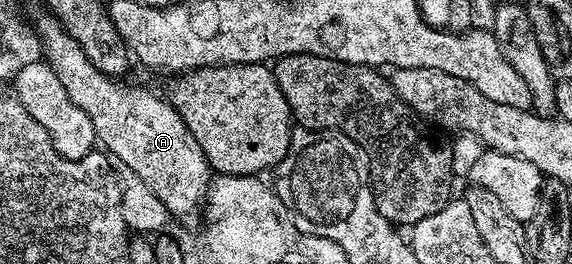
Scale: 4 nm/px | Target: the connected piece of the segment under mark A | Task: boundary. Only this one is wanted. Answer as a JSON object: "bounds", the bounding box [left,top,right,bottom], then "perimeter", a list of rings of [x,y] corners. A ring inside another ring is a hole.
{"bounds":[38,18,210,217],"perimeter":[[[54,18],[47,19],[38,24],[43,59],[52,67],[54,74],[58,74],[58,82],[66,86],[66,94],[70,94],[70,102],[86,110],[90,122],[94,122],[94,134],[103,151],[113,161],[121,165],[124,163],[132,171],[131,175],[142,181],[166,206],[169,217],[192,216],[195,212],[197,215],[208,195],[210,169],[206,154],[202,154],[202,146],[194,142],[194,134],[190,134],[186,122],[182,122],[180,115],[172,109],[163,95],[155,96],[150,89],[139,88],[136,84],[120,84],[124,82],[98,70],[94,62],[90,62],[79,42],[70,33],[64,31],[59,21]]]}

